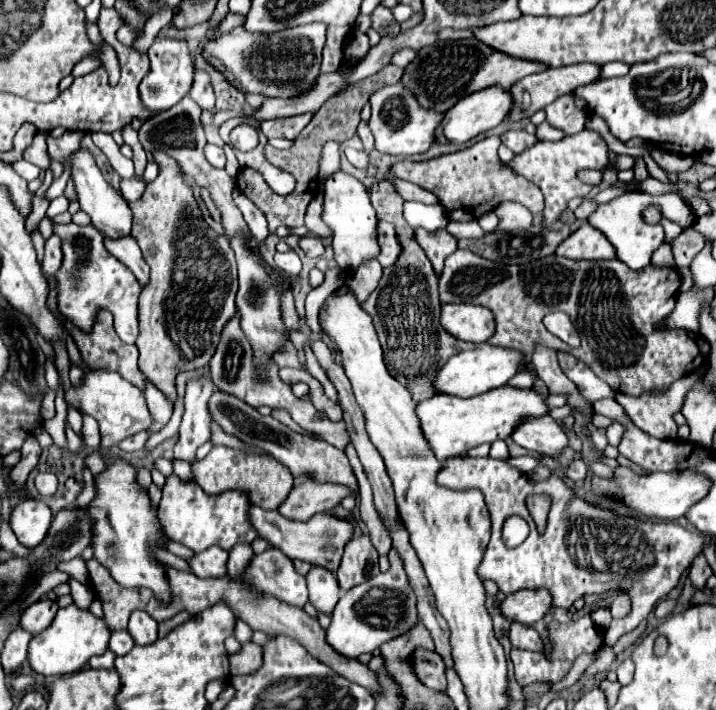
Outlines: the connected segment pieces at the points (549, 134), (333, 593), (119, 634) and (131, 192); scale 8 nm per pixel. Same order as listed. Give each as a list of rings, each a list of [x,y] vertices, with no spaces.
[[[540,123],[538,125],[538,131],[536,131],[538,139],[540,141],[560,141],[564,137],[564,131],[560,131],[558,127],[552,127],[550,123]]]
[[[314,565],[308,571],[306,581],[308,581],[310,603],[320,611],[330,613],[340,599],[340,587],[338,587],[336,577],[330,571],[324,571],[324,567]]]
[[[112,631],[112,637],[110,637],[110,651],[116,653],[116,657],[122,657],[126,655],[128,651],[132,651],[134,647],[134,639],[130,637],[128,631]]]
[[[138,177],[122,179],[122,183],[120,183],[120,191],[122,191],[124,199],[128,199],[128,201],[140,199],[142,193],[144,193],[144,187],[146,187],[146,183],[142,179],[138,179]]]

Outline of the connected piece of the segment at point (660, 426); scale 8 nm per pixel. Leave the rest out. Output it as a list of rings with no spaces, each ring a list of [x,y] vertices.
[[[696,373],[686,375],[684,379],[678,379],[672,383],[672,387],[666,393],[646,393],[640,397],[632,395],[616,395],[616,401],[626,409],[630,419],[646,433],[658,437],[658,439],[676,439],[676,423],[672,415],[680,411],[684,395],[696,381]]]

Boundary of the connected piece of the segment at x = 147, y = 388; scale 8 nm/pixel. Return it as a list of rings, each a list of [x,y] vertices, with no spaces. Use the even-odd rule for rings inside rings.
[[[148,377],[144,379],[144,395],[146,395],[146,401],[148,401],[150,413],[154,417],[154,429],[152,429],[152,433],[160,431],[170,421],[172,401],[160,389],[156,389],[154,383]]]

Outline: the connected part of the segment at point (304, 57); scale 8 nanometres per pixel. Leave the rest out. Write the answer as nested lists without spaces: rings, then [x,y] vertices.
[[[308,23],[276,31],[272,35],[252,35],[244,27],[210,39],[202,47],[202,57],[224,75],[224,79],[238,91],[258,93],[264,97],[292,99],[300,91],[308,91],[320,75],[322,47],[326,41],[324,23]]]

